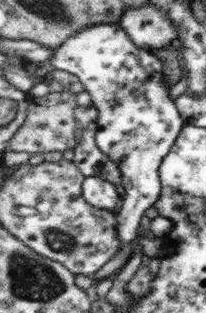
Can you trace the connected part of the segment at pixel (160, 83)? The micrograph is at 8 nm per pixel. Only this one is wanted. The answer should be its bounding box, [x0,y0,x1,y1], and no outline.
[51,24,184,243]

